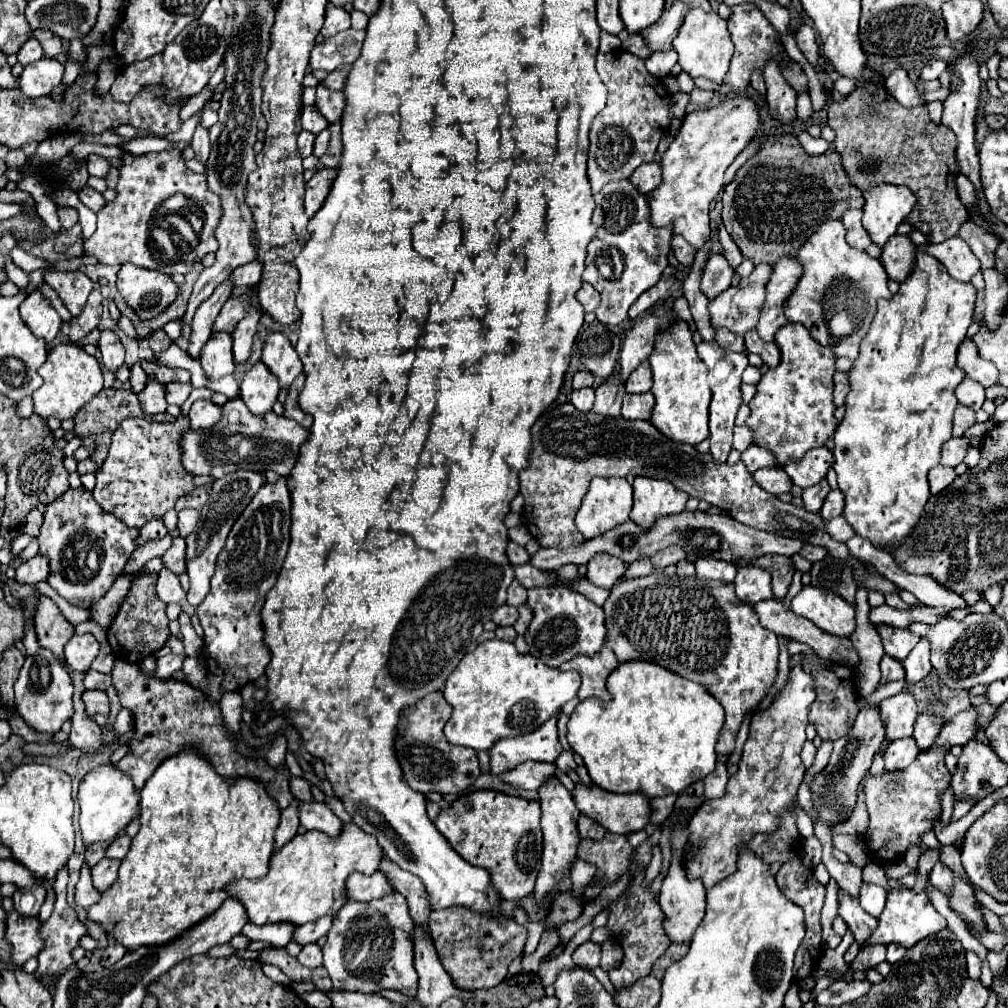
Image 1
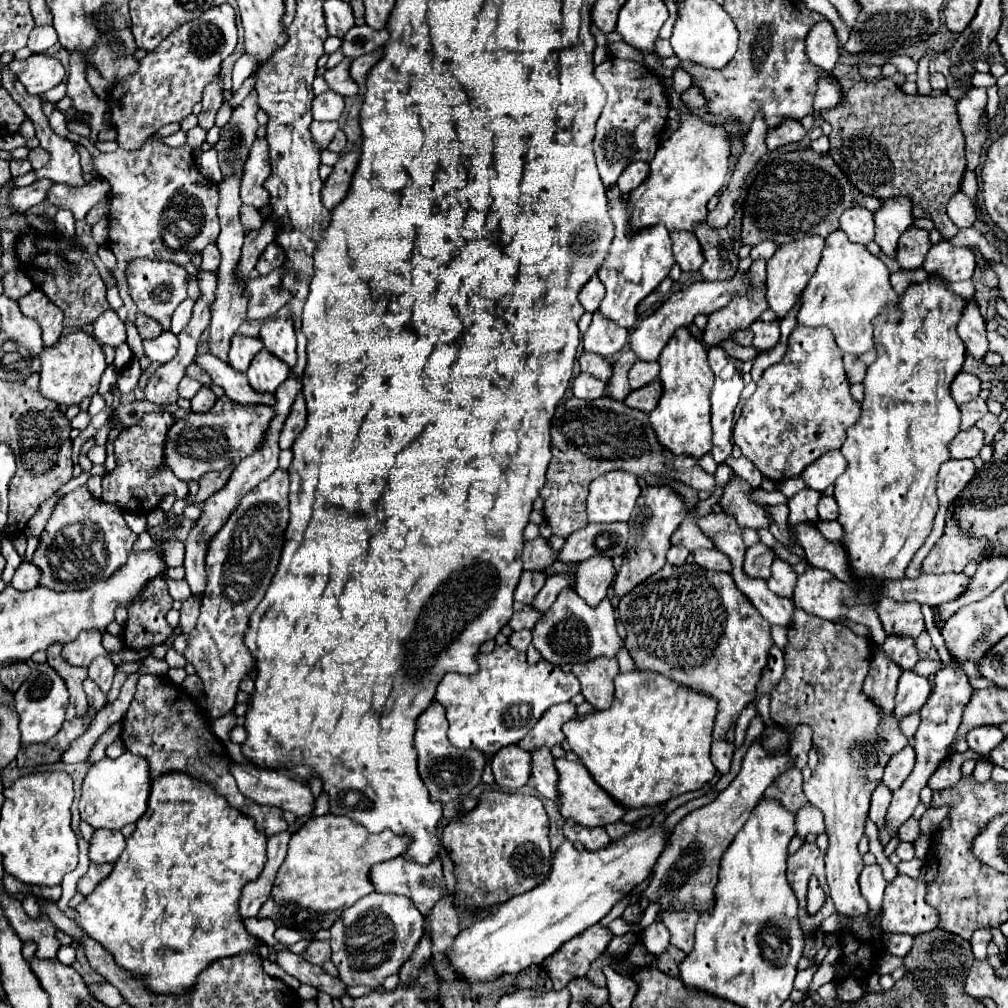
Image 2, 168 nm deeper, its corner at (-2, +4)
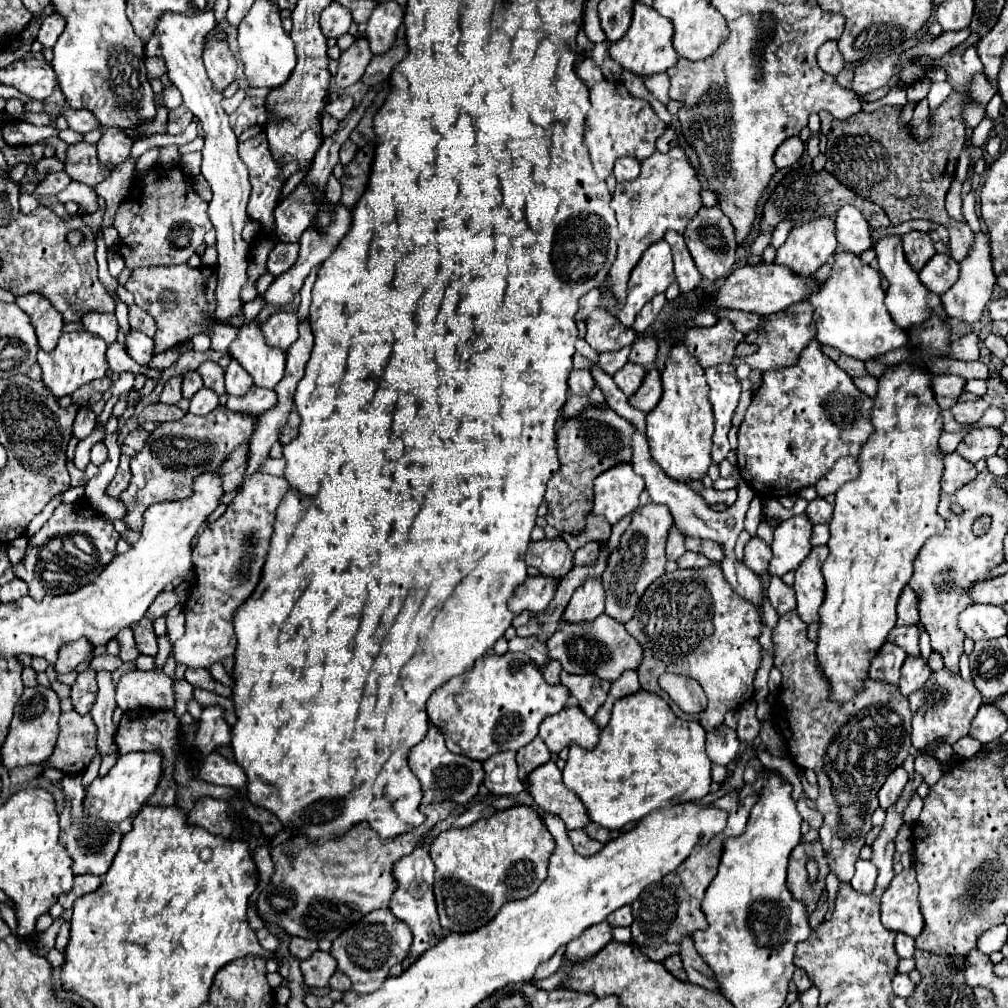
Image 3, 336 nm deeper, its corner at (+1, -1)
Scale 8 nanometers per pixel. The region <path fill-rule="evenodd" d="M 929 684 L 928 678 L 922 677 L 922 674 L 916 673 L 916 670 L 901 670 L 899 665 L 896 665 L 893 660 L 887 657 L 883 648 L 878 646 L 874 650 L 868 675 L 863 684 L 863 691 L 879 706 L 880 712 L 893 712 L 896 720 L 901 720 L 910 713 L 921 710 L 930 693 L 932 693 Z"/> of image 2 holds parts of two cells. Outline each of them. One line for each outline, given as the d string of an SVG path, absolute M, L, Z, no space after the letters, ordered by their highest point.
M878 646L874 650L863 691L879 706L880 712L892 713L895 710L895 696L898 681L903 670Z
M903 670L896 689L895 710L892 711L896 720L921 710L932 693L929 684L928 678L922 677L922 674L916 673L916 670Z

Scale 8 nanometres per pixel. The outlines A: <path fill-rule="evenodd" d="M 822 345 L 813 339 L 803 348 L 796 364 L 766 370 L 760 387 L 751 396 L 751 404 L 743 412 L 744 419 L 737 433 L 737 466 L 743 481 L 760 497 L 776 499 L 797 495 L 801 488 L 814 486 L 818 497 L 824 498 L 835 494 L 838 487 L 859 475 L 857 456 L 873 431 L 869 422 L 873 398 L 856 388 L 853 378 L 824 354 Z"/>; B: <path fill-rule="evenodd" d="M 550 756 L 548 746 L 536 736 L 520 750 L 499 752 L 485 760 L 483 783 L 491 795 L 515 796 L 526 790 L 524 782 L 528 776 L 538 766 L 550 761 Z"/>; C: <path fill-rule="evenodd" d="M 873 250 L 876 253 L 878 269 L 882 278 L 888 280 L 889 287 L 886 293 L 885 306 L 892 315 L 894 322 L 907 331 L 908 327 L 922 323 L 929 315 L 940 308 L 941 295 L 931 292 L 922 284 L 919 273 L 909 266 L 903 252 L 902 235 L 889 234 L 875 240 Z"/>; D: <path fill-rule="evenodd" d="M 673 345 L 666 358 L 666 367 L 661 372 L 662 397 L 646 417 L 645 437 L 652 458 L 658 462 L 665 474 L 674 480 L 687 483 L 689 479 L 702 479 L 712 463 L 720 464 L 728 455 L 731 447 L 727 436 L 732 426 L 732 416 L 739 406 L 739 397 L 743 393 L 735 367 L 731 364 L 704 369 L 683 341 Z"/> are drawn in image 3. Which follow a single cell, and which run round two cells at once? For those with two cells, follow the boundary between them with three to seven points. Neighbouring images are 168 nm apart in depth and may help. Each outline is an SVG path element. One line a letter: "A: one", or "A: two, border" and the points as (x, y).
A: two, border (856, 457), (852, 455), (840, 457), (814, 485)
B: two, border (517, 751), (515, 761), (518, 776), (523, 782)
C: one
D: two, border (705, 369), (707, 398), (713, 416), (710, 439), (710, 456), (713, 462)

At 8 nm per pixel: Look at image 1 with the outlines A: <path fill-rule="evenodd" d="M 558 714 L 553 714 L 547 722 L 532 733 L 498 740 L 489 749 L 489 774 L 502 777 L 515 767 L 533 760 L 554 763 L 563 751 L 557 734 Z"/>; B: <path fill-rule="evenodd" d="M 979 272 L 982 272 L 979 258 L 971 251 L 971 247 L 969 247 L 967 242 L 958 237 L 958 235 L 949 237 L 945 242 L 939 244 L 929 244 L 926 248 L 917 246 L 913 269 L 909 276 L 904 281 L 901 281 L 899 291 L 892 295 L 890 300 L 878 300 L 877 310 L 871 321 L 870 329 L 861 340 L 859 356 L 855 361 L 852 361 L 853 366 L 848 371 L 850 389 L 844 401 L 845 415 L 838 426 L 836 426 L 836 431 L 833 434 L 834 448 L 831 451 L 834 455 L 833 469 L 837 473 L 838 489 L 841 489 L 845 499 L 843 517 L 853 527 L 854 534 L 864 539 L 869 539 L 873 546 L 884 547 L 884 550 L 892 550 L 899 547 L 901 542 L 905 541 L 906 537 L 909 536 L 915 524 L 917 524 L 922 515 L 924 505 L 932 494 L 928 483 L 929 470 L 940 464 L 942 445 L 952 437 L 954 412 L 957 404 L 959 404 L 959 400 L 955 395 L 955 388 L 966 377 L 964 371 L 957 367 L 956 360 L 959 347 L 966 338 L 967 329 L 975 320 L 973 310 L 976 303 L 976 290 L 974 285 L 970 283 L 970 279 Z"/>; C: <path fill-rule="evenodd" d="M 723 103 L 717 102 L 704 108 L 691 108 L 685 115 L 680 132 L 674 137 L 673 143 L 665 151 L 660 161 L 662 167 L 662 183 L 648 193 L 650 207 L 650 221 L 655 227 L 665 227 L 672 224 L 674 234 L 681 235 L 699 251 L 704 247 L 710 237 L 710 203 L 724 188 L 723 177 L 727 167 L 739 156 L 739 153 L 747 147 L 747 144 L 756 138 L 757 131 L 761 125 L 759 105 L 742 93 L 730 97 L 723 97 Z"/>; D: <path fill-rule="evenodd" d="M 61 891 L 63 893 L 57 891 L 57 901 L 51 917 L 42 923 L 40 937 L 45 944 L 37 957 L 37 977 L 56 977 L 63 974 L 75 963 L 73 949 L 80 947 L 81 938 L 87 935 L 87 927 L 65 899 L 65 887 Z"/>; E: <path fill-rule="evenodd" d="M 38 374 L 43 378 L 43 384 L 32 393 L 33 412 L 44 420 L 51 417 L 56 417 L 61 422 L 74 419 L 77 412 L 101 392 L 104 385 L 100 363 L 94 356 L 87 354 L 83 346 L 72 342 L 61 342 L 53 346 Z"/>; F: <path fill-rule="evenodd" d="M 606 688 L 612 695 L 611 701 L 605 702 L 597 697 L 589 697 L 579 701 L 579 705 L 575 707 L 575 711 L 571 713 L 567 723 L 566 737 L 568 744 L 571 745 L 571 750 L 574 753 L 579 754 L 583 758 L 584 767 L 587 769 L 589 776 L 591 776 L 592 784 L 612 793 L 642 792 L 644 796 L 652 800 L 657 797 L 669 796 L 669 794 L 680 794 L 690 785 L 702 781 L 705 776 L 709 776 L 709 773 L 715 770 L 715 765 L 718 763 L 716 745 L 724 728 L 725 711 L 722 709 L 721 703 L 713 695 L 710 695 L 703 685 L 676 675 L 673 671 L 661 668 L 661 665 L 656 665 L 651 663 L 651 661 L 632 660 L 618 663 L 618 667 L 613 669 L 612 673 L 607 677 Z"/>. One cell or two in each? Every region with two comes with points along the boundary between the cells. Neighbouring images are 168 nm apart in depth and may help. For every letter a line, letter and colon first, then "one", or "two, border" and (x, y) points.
A: one
B: two, border (926, 248), (925, 250), (942, 264), (950, 276), (956, 280), (969, 282)
C: one
D: one
E: one
F: one

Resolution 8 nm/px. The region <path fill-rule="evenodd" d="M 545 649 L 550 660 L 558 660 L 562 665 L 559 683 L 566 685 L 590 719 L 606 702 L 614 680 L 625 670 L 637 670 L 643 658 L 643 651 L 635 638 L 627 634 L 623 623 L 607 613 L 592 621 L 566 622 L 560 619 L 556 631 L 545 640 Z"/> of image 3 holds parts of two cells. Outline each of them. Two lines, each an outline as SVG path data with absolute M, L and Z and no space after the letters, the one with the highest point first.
M607 613L592 621L566 622L560 619L556 631L545 640L545 649L549 659L558 660L565 672L596 674L613 683L625 670L637 670L643 658L643 651L635 638L627 634L623 623Z
M564 669L561 670L559 677L559 683L566 685L570 695L578 699L580 709L590 719L606 702L608 691L613 684L611 680L600 678L596 674L570 674Z

